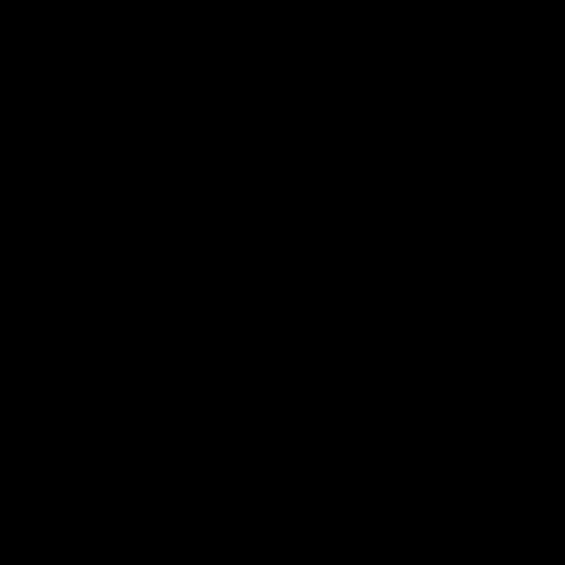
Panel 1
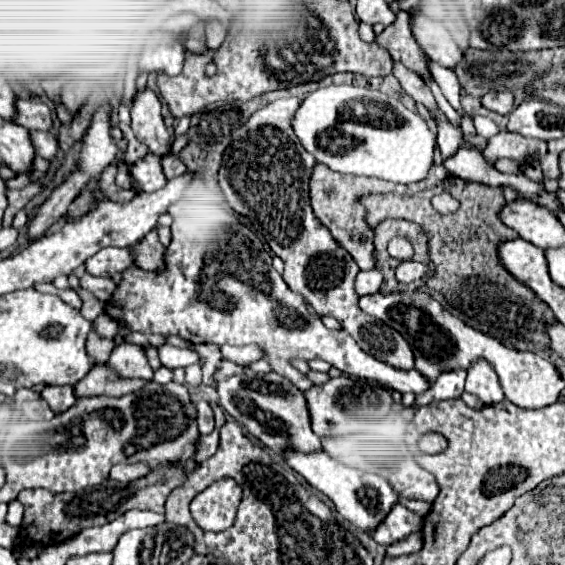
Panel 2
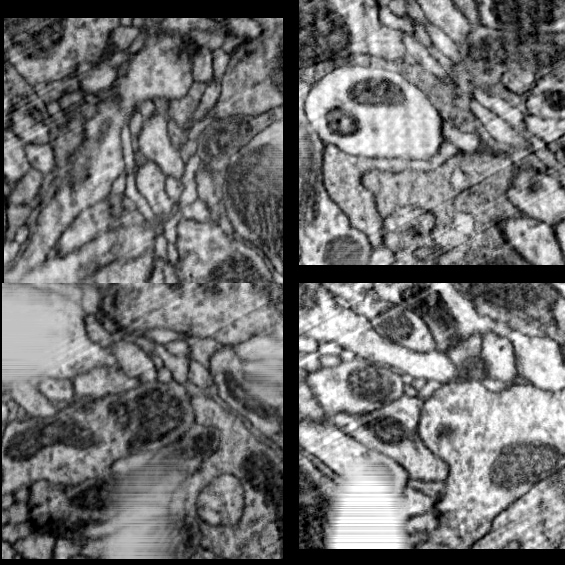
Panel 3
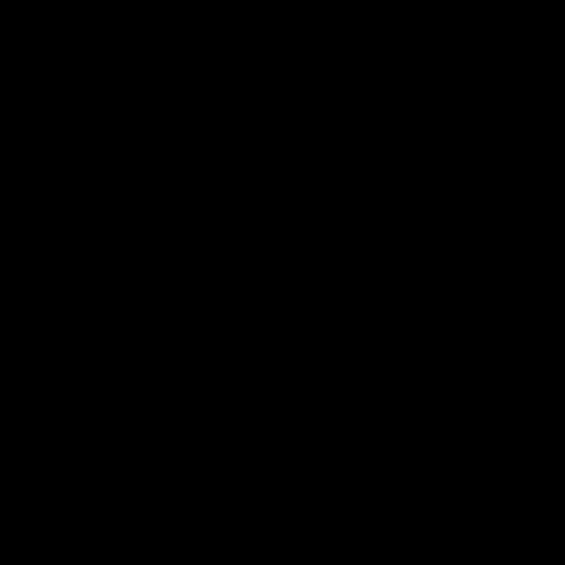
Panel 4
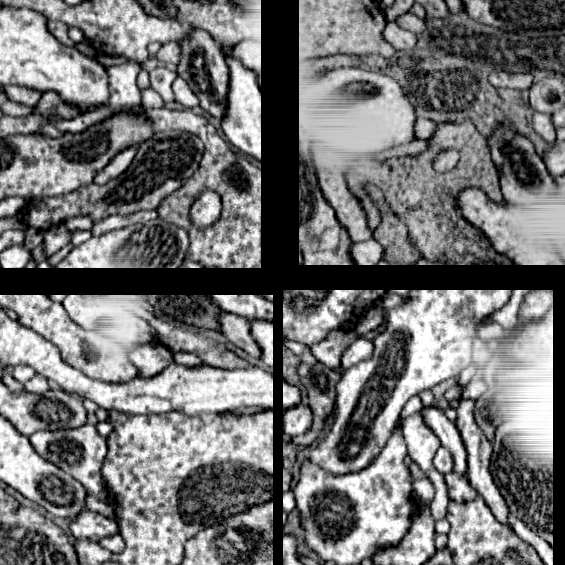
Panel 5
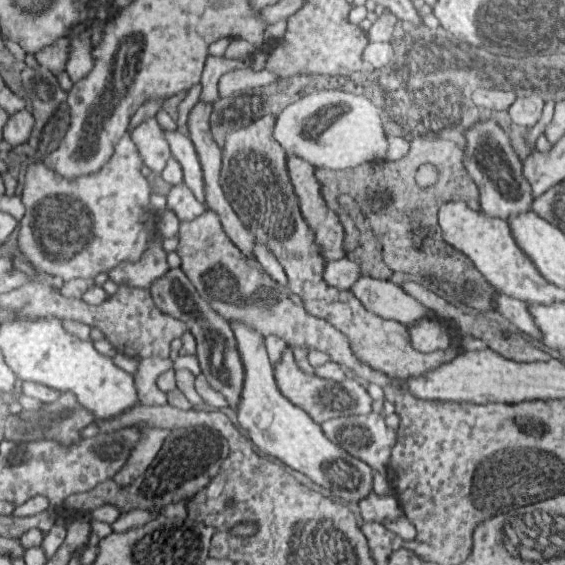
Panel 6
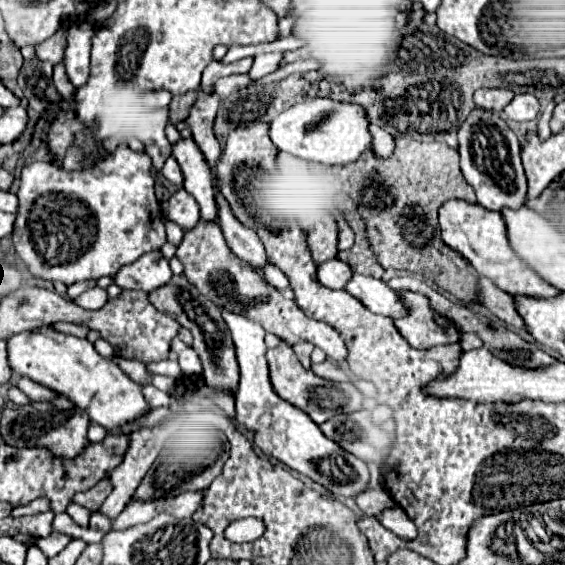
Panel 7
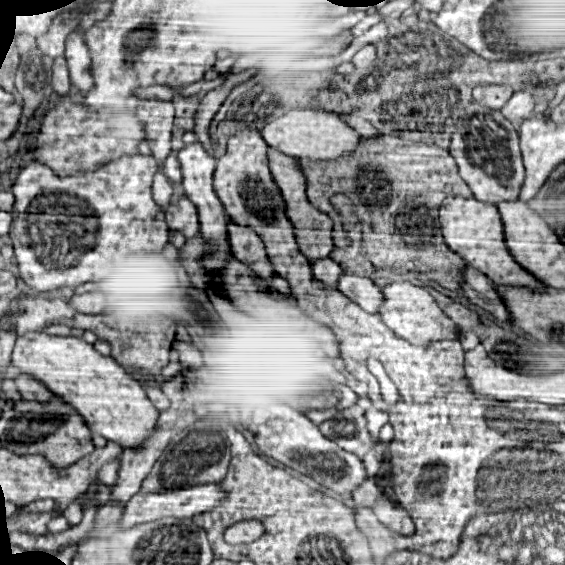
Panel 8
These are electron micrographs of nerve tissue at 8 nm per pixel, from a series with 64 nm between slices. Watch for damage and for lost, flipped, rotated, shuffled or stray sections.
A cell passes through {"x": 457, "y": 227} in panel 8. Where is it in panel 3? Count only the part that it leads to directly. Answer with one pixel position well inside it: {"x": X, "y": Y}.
{"x": 534, "y": 240}

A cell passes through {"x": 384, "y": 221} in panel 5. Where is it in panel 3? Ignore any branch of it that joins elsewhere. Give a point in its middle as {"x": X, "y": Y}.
{"x": 396, "y": 237}

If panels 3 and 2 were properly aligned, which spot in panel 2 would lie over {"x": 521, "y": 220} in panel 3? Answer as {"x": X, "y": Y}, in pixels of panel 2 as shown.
{"x": 505, "y": 238}

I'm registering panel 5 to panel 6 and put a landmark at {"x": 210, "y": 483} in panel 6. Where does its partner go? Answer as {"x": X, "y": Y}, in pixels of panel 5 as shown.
{"x": 188, "y": 185}

